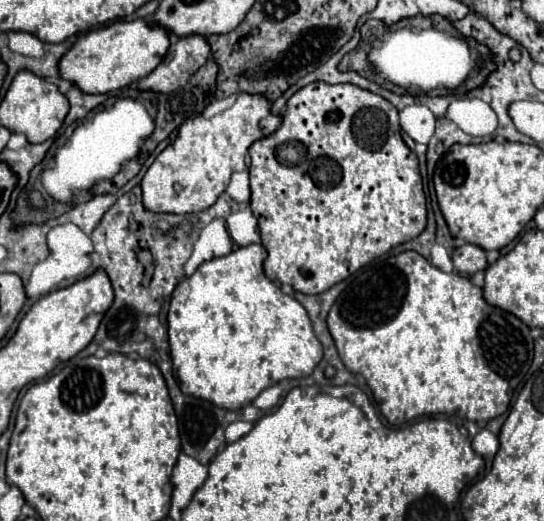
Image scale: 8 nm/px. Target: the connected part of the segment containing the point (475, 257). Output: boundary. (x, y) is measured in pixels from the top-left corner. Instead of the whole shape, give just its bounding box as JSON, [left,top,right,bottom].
[453,245,487,275]

